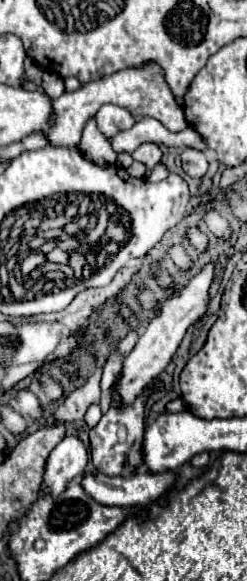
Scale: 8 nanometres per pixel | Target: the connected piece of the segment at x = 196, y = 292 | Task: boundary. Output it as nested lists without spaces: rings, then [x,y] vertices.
[[[207,264],[195,278],[191,278],[191,282],[183,290],[173,292],[161,304],[161,310],[149,322],[147,330],[139,336],[135,348],[125,356],[123,368],[121,368],[121,376],[111,386],[111,394],[119,396],[121,406],[133,404],[135,398],[139,394],[143,394],[143,390],[165,370],[165,366],[171,362],[171,356],[175,354],[177,346],[181,344],[185,332],[189,330],[189,326],[199,322],[199,318],[205,314],[207,304],[209,304],[209,286],[213,282],[213,274],[215,274],[215,266]]]

